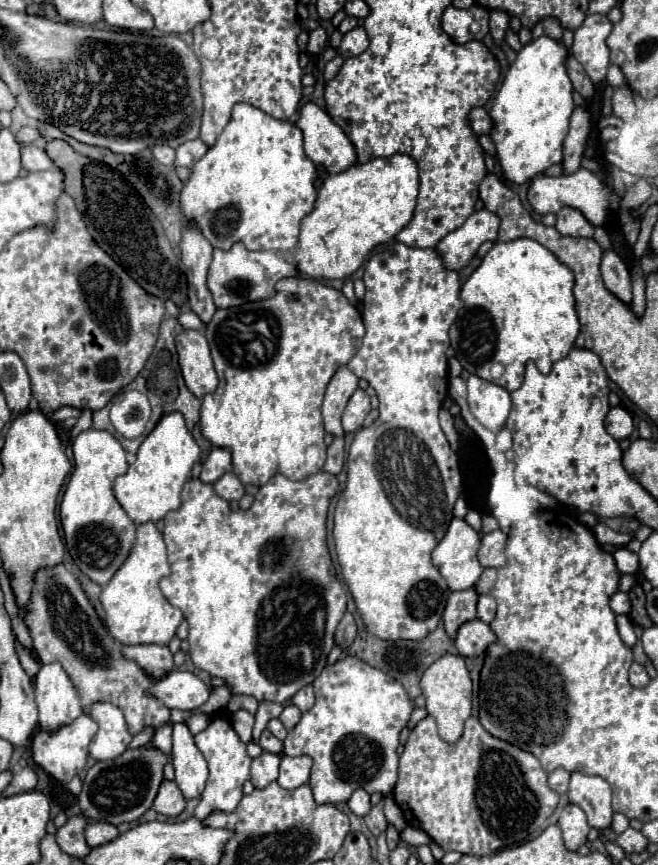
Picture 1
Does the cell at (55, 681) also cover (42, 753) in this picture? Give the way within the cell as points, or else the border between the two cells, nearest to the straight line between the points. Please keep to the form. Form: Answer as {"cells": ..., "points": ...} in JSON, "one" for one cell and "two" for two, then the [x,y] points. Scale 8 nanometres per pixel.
{"cells":"two","points":[[39,728],[52,732],[59,728],[59,726],[63,726],[63,724],[70,724],[75,718],[78,718],[86,711]]}

